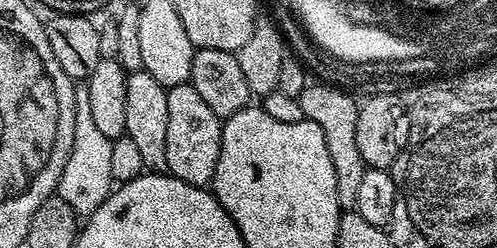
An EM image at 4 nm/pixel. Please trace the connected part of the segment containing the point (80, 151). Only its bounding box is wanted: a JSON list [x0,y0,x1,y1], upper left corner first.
[57,82,113,217]

